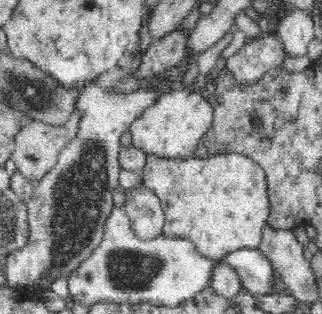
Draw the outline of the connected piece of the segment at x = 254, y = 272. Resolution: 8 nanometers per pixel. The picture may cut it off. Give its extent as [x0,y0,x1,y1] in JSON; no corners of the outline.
[220,248,271,295]

